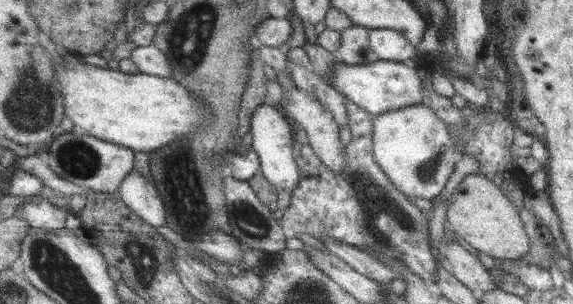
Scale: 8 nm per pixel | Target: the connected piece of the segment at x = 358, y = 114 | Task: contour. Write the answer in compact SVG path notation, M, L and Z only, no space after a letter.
M348 98L345 104L347 126L352 136L344 147L345 168L339 174L323 169L309 145L298 148L298 184L291 190L290 203L278 220L282 233L287 239L297 233L310 234L313 238L327 235L363 251L367 248L372 250L367 253L377 260L379 257L391 259L394 268L403 263L410 273L433 287L436 260L428 245L428 219L392 185L374 161L372 120L376 116L365 112Z

